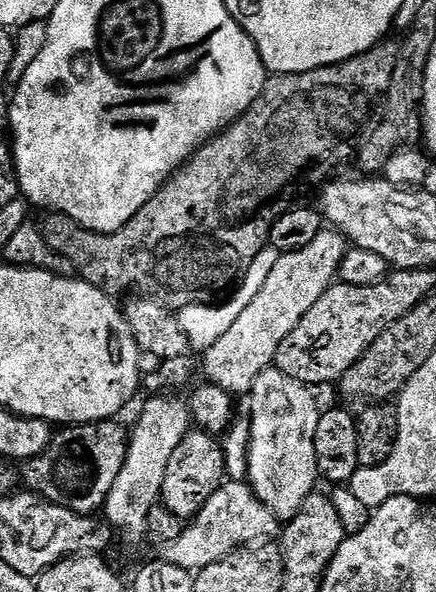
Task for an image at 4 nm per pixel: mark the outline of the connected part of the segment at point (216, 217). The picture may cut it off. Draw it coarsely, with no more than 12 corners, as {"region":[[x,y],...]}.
{"region":[[399,45],[275,75],[119,232],[43,223],[167,310],[241,281],[380,126]]}

